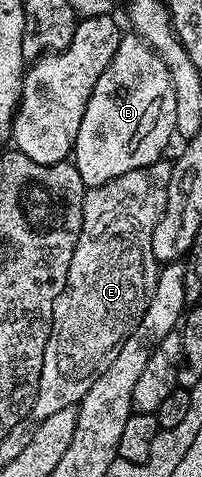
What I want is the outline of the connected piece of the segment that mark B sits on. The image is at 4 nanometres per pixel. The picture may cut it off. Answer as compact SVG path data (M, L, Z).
M126 33L119 48L115 48L111 64L107 64L107 72L99 76L99 84L95 84L91 100L87 100L87 108L83 112L83 120L79 124L79 132L73 145L71 161L77 167L86 188L102 186L123 176L123 172L135 172L135 168L162 161L164 154L161 153L174 138L175 88L173 81L169 79L167 64L163 64L161 57L136 34Z

